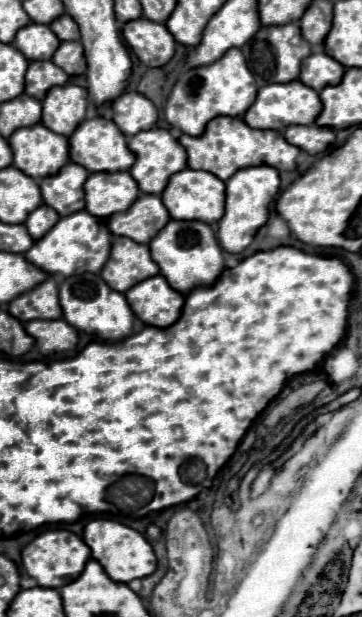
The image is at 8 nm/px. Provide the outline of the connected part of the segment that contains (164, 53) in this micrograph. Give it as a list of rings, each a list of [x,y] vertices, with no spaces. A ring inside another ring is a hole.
[[[148,18],[128,22],[124,26],[124,40],[146,66],[168,64],[176,50],[174,36],[166,30],[166,26]]]

